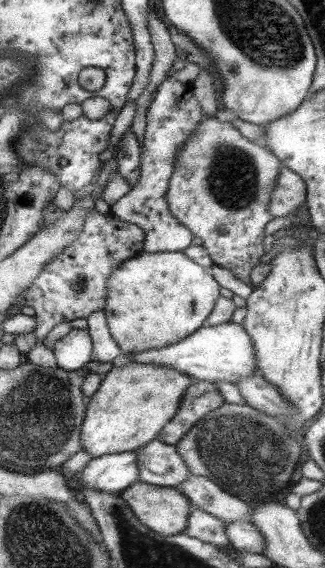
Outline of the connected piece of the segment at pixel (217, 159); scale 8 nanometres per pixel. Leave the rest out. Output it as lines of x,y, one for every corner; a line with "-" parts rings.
201,69
192,86
205,112
205,118
198,123
194,134
191,134
178,149
174,174
171,176
170,189
166,198
174,216
193,232
193,236
202,240
202,247
209,251
214,264
231,269
239,280
255,288
255,285
251,285
249,275
265,255
263,231
265,231
265,225
274,218
269,208
271,194
278,185
279,172
282,170
283,163
270,149
247,139
247,136
244,136
233,122
219,121
214,116
219,111
219,95
215,91
217,81
211,75
211,71

